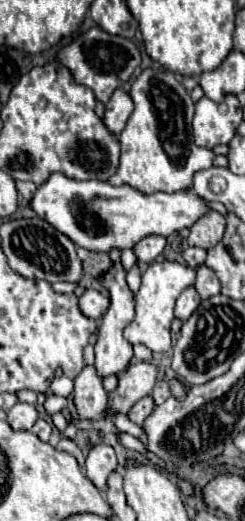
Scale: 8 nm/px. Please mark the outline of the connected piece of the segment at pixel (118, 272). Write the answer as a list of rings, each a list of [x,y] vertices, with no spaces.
[[[117,261],[117,263],[111,263],[109,271],[99,277],[101,285],[109,293],[109,309],[105,311],[103,321],[97,329],[97,343],[95,343],[95,367],[97,367],[99,377],[117,375],[117,373],[125,371],[129,367],[131,357],[133,357],[133,345],[123,337],[123,329],[135,317],[135,299],[133,299],[133,291],[129,289],[129,285],[125,281],[125,275],[127,275],[127,271],[123,269],[121,261]]]

